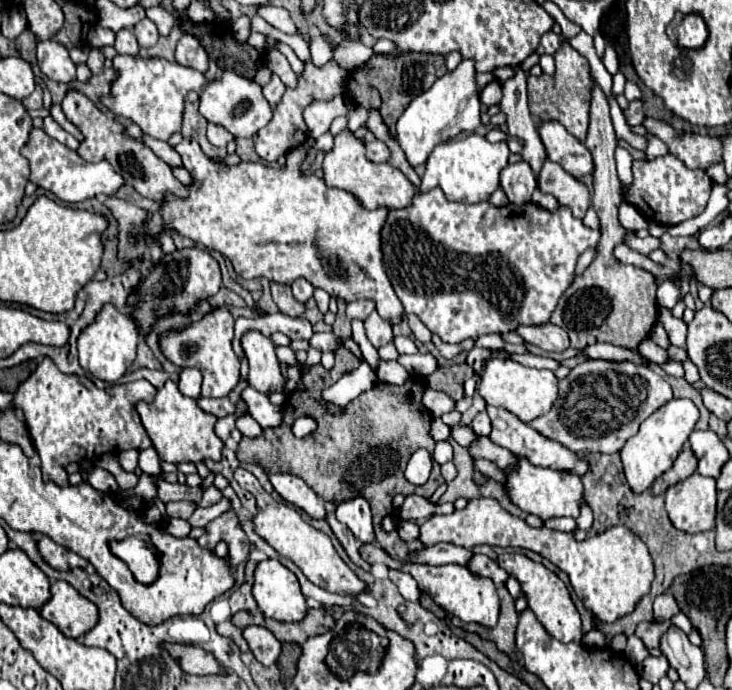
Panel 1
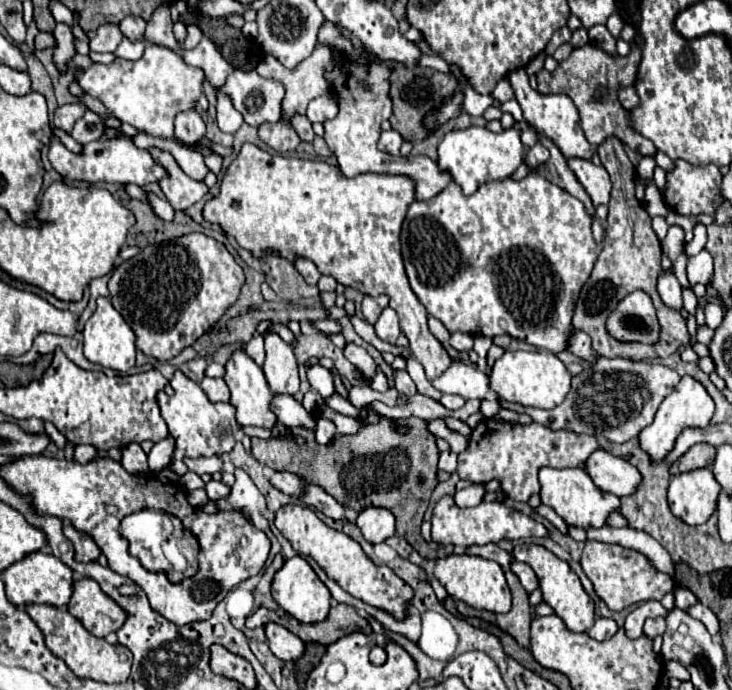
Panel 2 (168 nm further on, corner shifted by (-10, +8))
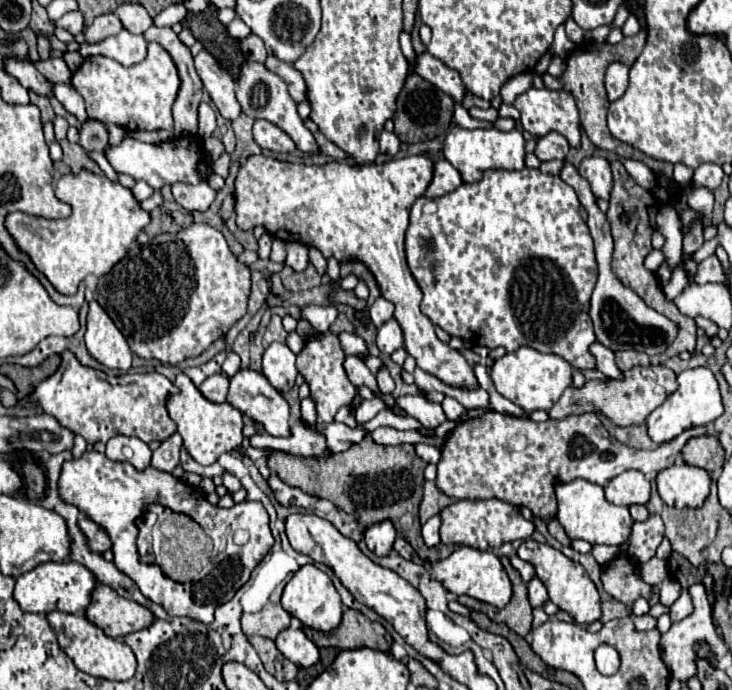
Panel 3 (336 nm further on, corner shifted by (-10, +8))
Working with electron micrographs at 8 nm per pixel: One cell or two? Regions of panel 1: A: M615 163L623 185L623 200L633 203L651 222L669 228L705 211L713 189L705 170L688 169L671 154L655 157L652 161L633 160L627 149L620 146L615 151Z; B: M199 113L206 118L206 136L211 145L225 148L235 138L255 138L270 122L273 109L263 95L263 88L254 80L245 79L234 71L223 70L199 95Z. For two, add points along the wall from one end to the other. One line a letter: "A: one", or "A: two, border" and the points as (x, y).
A: two, border (633, 160), (631, 165), (632, 179), (629, 186), (623, 191)
B: two, border (208, 123), (221, 124), (234, 138)

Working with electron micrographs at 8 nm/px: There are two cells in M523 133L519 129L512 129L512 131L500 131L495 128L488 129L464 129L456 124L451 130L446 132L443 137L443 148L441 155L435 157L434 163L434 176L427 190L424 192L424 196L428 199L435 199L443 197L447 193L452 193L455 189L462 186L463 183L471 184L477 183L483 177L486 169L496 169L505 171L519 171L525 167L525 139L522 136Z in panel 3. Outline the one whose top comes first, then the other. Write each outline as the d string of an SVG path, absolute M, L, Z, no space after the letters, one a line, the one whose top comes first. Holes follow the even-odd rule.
M456 124L451 130L446 132L443 137L443 148L441 155L447 159L452 166L460 172L463 183L471 184L477 183L483 177L486 169L496 169L505 171L519 171L525 167L525 139L522 136L523 133L519 129L512 129L512 131L500 131L495 128L488 129L464 129Z
M439 155L435 157L434 176L424 192L424 196L428 197L428 199L443 197L462 185L463 181L460 172L444 156Z

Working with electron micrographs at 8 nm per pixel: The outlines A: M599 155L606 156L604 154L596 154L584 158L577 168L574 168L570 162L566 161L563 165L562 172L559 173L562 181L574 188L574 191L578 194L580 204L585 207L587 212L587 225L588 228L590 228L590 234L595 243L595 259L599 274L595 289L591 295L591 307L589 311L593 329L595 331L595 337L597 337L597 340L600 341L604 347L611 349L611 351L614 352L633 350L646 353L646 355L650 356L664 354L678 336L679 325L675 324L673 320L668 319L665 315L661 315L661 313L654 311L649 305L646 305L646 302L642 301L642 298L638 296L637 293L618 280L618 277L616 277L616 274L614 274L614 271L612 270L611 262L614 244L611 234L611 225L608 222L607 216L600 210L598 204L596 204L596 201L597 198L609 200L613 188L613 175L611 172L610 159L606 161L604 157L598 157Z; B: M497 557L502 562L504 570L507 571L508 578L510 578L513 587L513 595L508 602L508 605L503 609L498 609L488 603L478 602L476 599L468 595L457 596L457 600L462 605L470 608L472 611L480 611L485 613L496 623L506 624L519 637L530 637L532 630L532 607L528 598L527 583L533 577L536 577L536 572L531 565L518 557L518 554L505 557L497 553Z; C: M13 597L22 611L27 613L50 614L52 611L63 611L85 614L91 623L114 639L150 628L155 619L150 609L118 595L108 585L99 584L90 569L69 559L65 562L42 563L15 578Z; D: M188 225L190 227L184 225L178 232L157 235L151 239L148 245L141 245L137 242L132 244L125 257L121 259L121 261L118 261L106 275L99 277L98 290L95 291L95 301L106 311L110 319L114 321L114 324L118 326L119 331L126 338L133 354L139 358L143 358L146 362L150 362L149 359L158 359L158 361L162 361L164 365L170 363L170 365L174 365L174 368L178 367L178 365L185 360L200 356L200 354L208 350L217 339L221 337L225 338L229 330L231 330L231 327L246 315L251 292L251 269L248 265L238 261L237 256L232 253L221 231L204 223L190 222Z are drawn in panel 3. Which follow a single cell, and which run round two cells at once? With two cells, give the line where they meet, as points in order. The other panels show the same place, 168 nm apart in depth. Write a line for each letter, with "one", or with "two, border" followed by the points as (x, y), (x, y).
A: two, border (577, 168), (576, 170), (587, 181), (591, 193), (596, 198)
B: two, border (510, 558), (509, 562), (526, 583)
C: two, border (98, 583), (91, 593), (91, 600), (85, 613)
D: one

